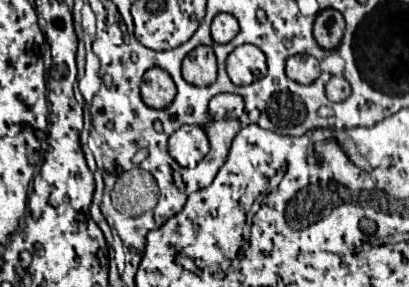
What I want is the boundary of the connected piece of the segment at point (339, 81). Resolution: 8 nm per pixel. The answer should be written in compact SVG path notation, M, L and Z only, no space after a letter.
M331 76L325 84L325 94L331 102L343 102L351 94L351 86L343 76Z

